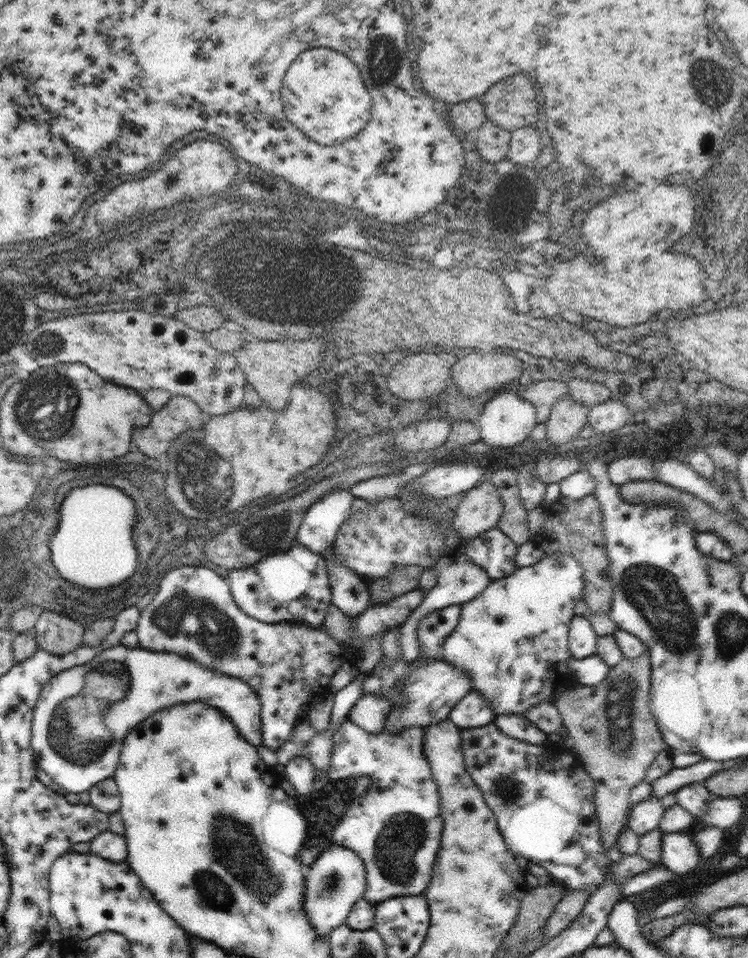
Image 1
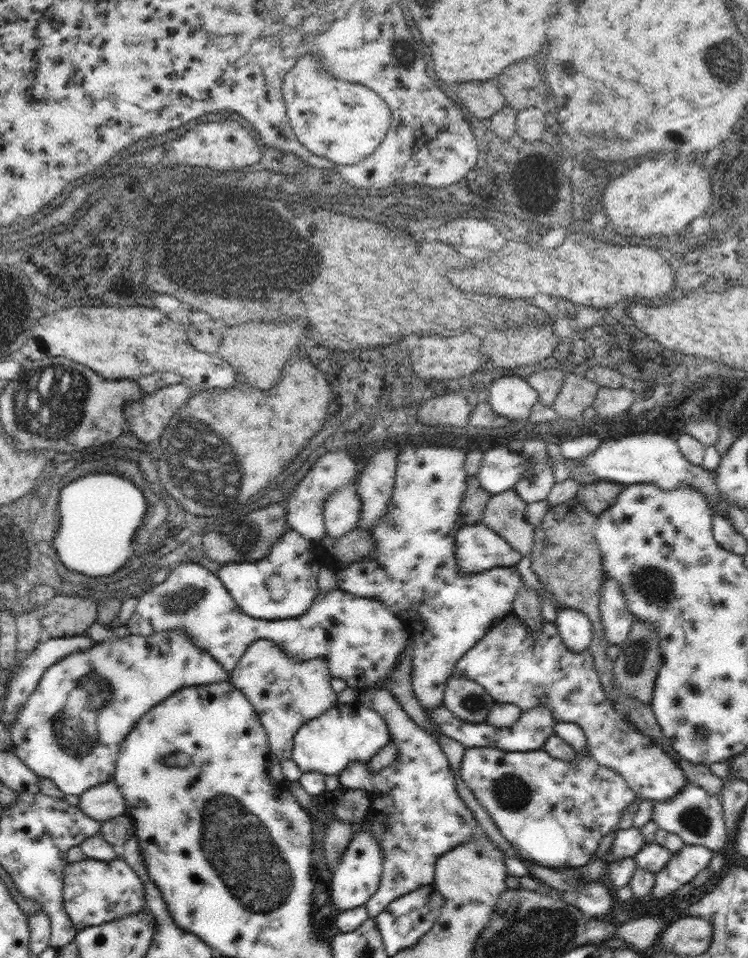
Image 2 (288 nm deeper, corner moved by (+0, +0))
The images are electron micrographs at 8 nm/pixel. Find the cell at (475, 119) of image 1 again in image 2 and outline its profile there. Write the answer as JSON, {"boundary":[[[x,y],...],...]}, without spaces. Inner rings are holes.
{"boundary":[[[463,82],[457,88],[457,98],[465,108],[463,114],[477,120],[489,120],[505,106],[505,98],[495,82]]]}

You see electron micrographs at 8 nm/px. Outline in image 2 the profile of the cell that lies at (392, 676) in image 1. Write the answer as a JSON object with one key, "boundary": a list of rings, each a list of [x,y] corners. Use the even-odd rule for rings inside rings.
{"boundary":[[[517,616],[499,624],[495,622],[487,636],[457,660],[449,678],[467,678],[481,686],[495,704],[513,704],[521,712],[545,704],[555,722],[577,724],[585,734],[587,754],[597,764],[613,768],[623,776],[627,786],[641,798],[653,800],[655,804],[671,802],[687,786],[687,778],[677,762],[659,750],[655,742],[641,736],[623,716],[613,712],[599,684],[593,654],[589,650],[579,654],[567,650],[555,624],[543,620],[541,634],[533,640],[527,624]]]}

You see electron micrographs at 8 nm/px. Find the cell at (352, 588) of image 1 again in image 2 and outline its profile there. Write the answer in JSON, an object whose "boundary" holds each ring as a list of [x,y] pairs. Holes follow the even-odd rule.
{"boundary":[[[357,482],[343,488],[343,492],[335,492],[331,498],[327,498],[327,504],[323,506],[327,536],[337,540],[343,534],[355,530],[355,522],[359,520],[359,510],[361,502],[357,500]]]}

